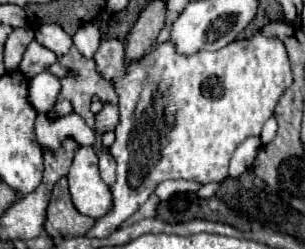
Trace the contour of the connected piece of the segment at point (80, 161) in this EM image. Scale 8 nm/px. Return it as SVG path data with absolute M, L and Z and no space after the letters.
M81 146L75 152L71 170L67 174L69 192L75 208L91 218L101 218L113 208L111 188L101 180L97 156L93 148Z

